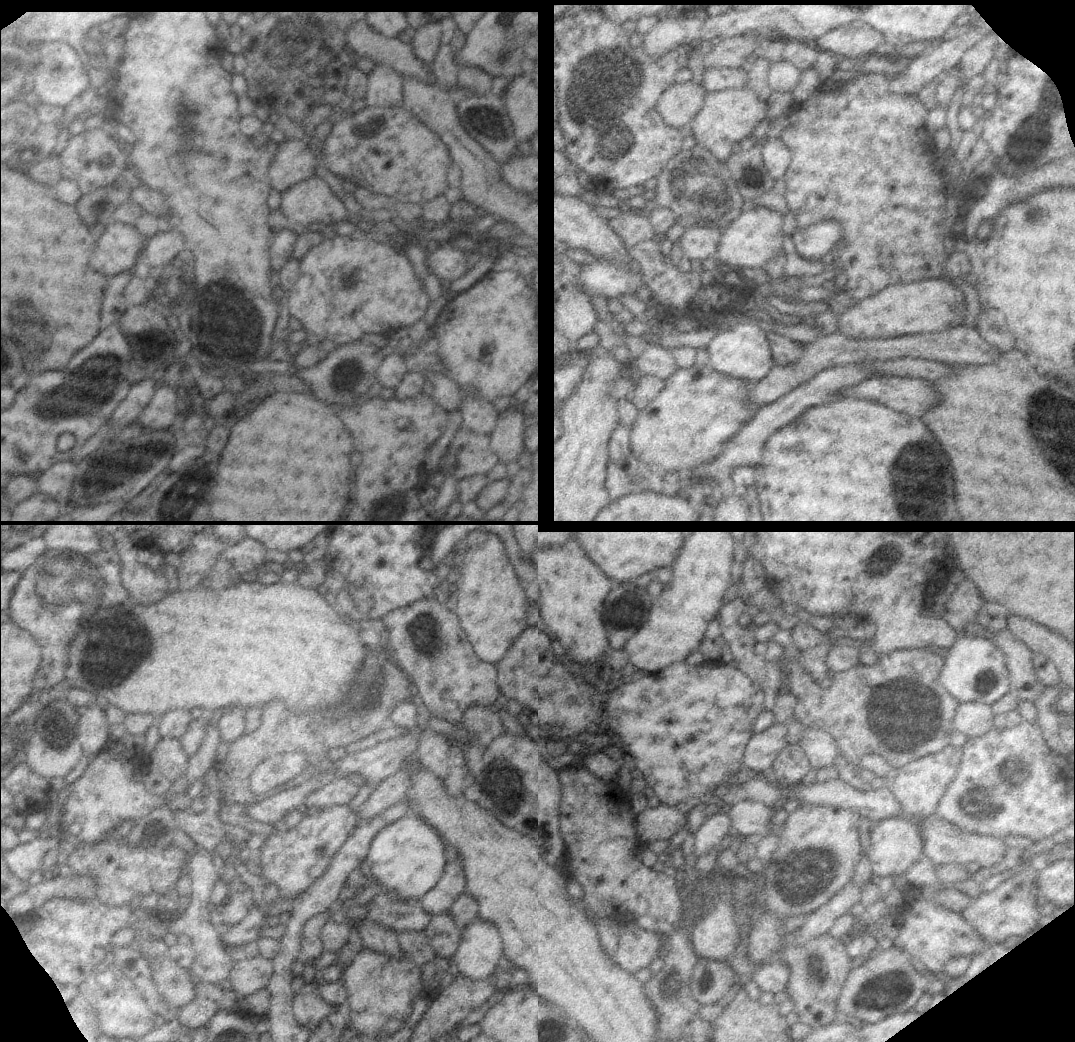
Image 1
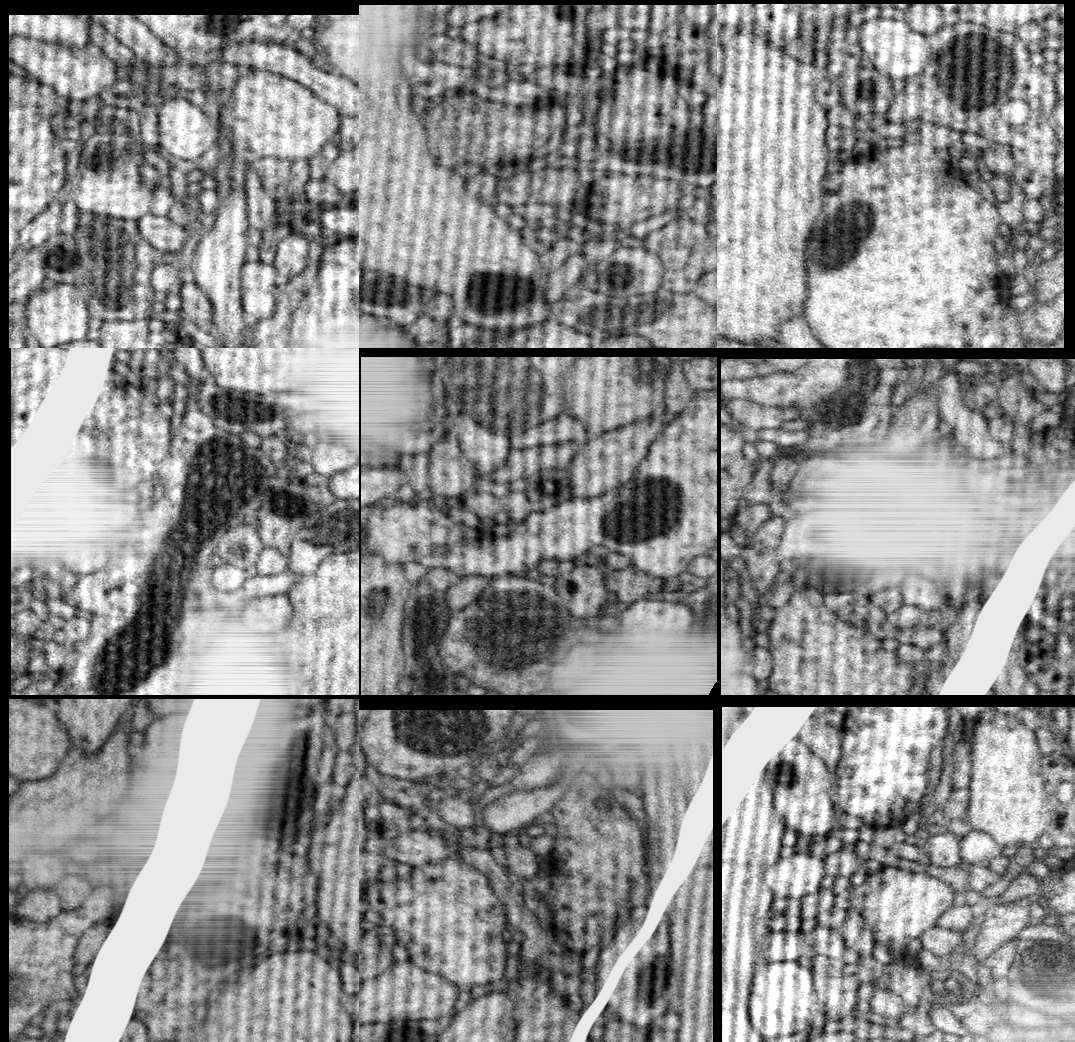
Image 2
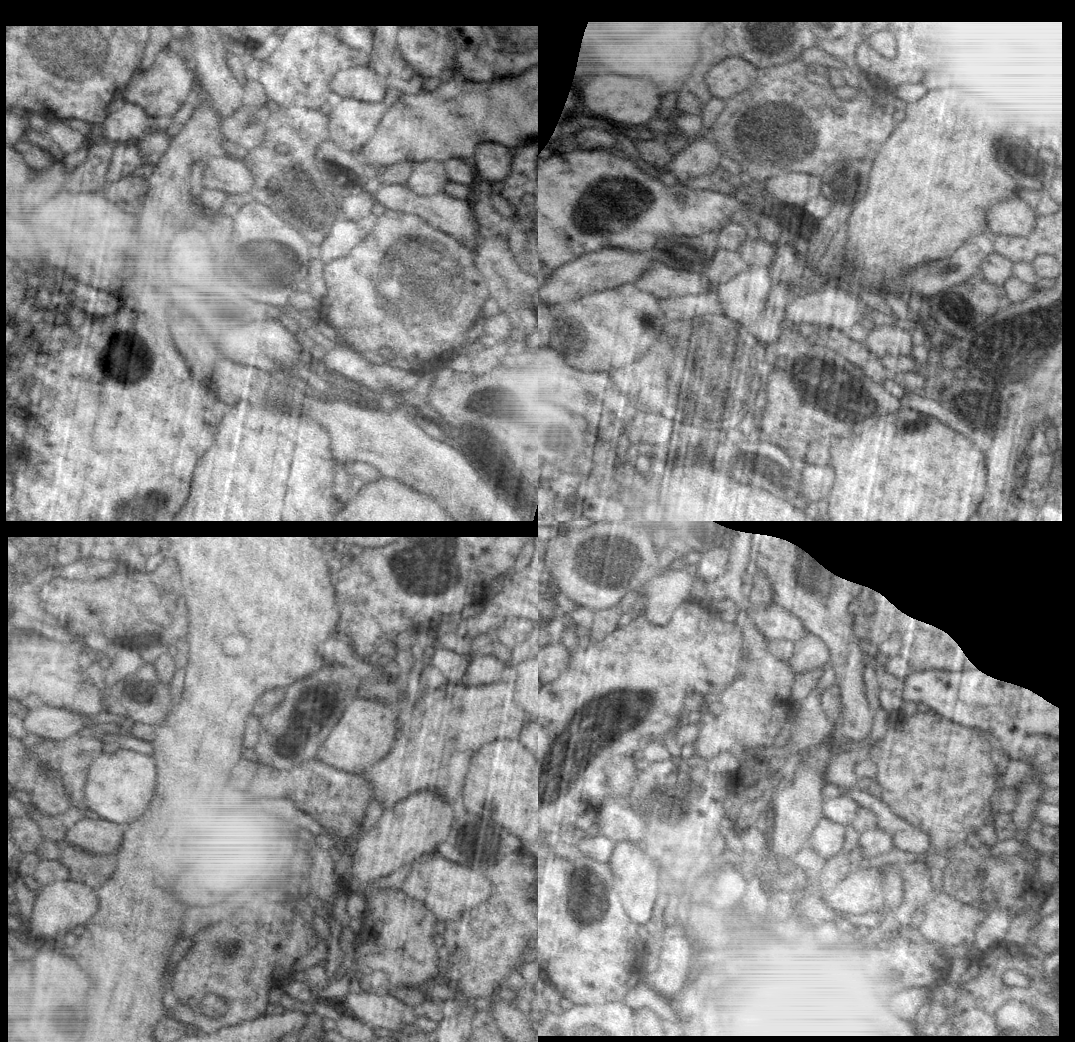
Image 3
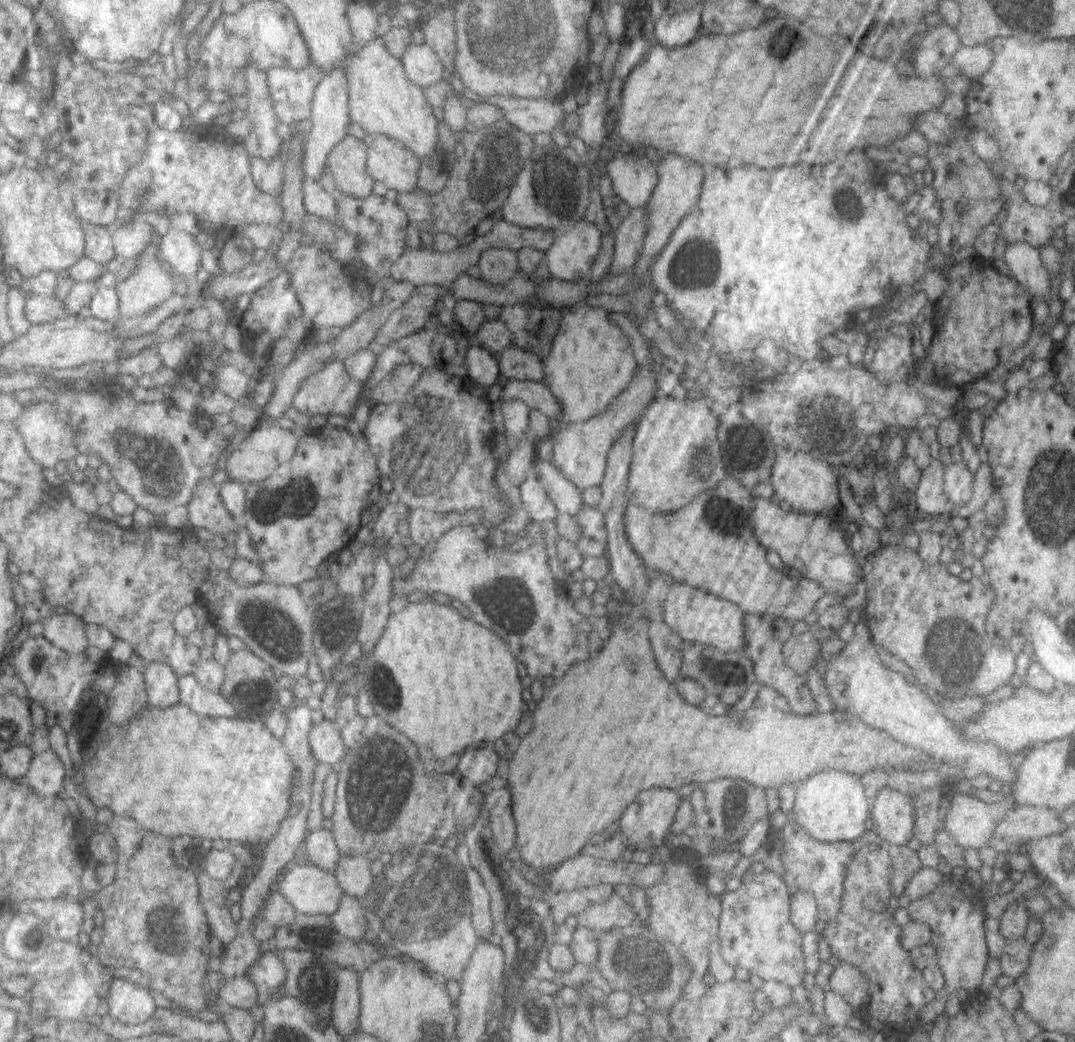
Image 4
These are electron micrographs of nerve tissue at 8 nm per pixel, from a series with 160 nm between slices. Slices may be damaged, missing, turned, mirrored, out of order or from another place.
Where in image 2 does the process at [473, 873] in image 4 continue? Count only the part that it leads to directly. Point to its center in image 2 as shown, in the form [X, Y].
[557, 284]

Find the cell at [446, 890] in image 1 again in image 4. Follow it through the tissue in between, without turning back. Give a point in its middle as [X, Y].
[892, 814]

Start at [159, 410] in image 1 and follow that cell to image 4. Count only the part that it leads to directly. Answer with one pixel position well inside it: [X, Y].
[324, 740]

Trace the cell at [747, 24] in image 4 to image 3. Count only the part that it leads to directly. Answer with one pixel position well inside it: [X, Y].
[351, 476]

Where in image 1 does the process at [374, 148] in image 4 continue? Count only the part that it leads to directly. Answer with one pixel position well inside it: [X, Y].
[726, 116]

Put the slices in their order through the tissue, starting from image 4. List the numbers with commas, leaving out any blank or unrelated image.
4, 3, 2, 1

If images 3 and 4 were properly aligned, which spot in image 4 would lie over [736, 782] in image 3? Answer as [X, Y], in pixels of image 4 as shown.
[119, 408]

